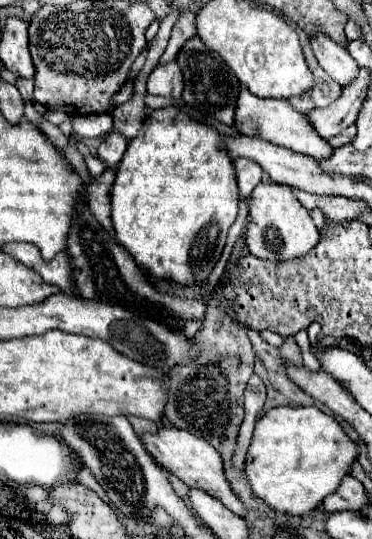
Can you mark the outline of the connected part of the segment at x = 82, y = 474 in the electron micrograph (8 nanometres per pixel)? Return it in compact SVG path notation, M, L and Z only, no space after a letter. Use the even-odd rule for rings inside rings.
M81 466L81 468L77 468L77 474L75 474L75 480L79 482L79 484L83 484L83 486L87 486L87 488L91 488L91 490L95 490L105 502L109 502L109 498L105 496L105 492L103 492L103 488L97 484L97 480L93 478L93 474L85 468L85 466Z

